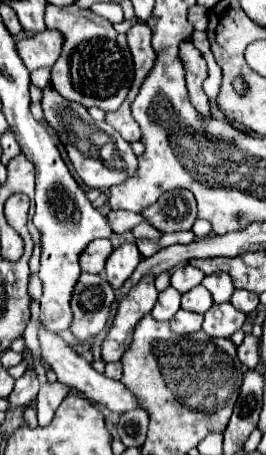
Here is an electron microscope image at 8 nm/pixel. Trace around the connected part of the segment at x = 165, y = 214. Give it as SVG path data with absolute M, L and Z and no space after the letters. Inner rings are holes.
M172 190L142 210L142 216L162 234L190 230L196 220L196 200L188 190Z

